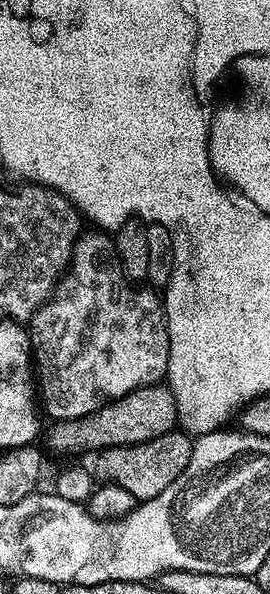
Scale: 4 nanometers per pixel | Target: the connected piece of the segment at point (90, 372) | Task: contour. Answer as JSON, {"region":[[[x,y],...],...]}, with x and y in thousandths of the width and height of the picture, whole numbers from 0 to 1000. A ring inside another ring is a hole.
{"region":[[[356,392],[359,396],[311,394],[285,406],[270,421],[270,441],[256,444],[248,461],[215,475],[211,488],[196,492],[178,510],[122,529],[122,535],[104,539],[100,559],[107,577],[119,584],[119,609],[130,613],[130,638],[144,646],[144,678],[185,699],[185,707],[222,709],[230,705],[289,705],[311,699],[333,699],[344,692],[363,692],[381,684],[381,673],[415,675],[515,655],[548,645],[593,645],[615,636],[626,621],[626,562],[611,545],[611,519],[585,492],[567,487],[537,490],[500,490],[448,458],[448,438],[433,434],[433,419],[422,404],[400,394]]]}

